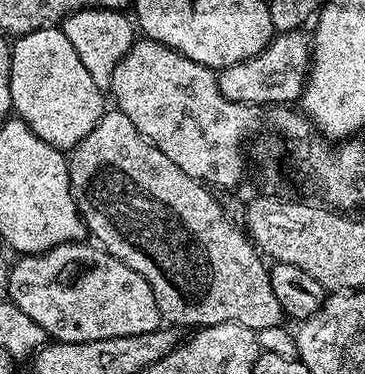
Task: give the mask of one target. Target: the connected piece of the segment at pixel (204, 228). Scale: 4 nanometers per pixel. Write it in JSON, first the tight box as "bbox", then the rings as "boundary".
{"bbox":[67,107,285,331],"boundary":[[[112,107],[104,112],[94,131],[70,150],[67,159],[74,203],[87,232],[97,237],[99,248],[138,271],[150,283],[154,303],[158,303],[161,318],[169,326],[242,323],[242,327],[259,331],[285,320],[282,303],[274,295],[269,266],[247,232],[224,214],[216,202],[217,194],[209,186],[186,175],[174,159],[166,159],[121,109]]]}

